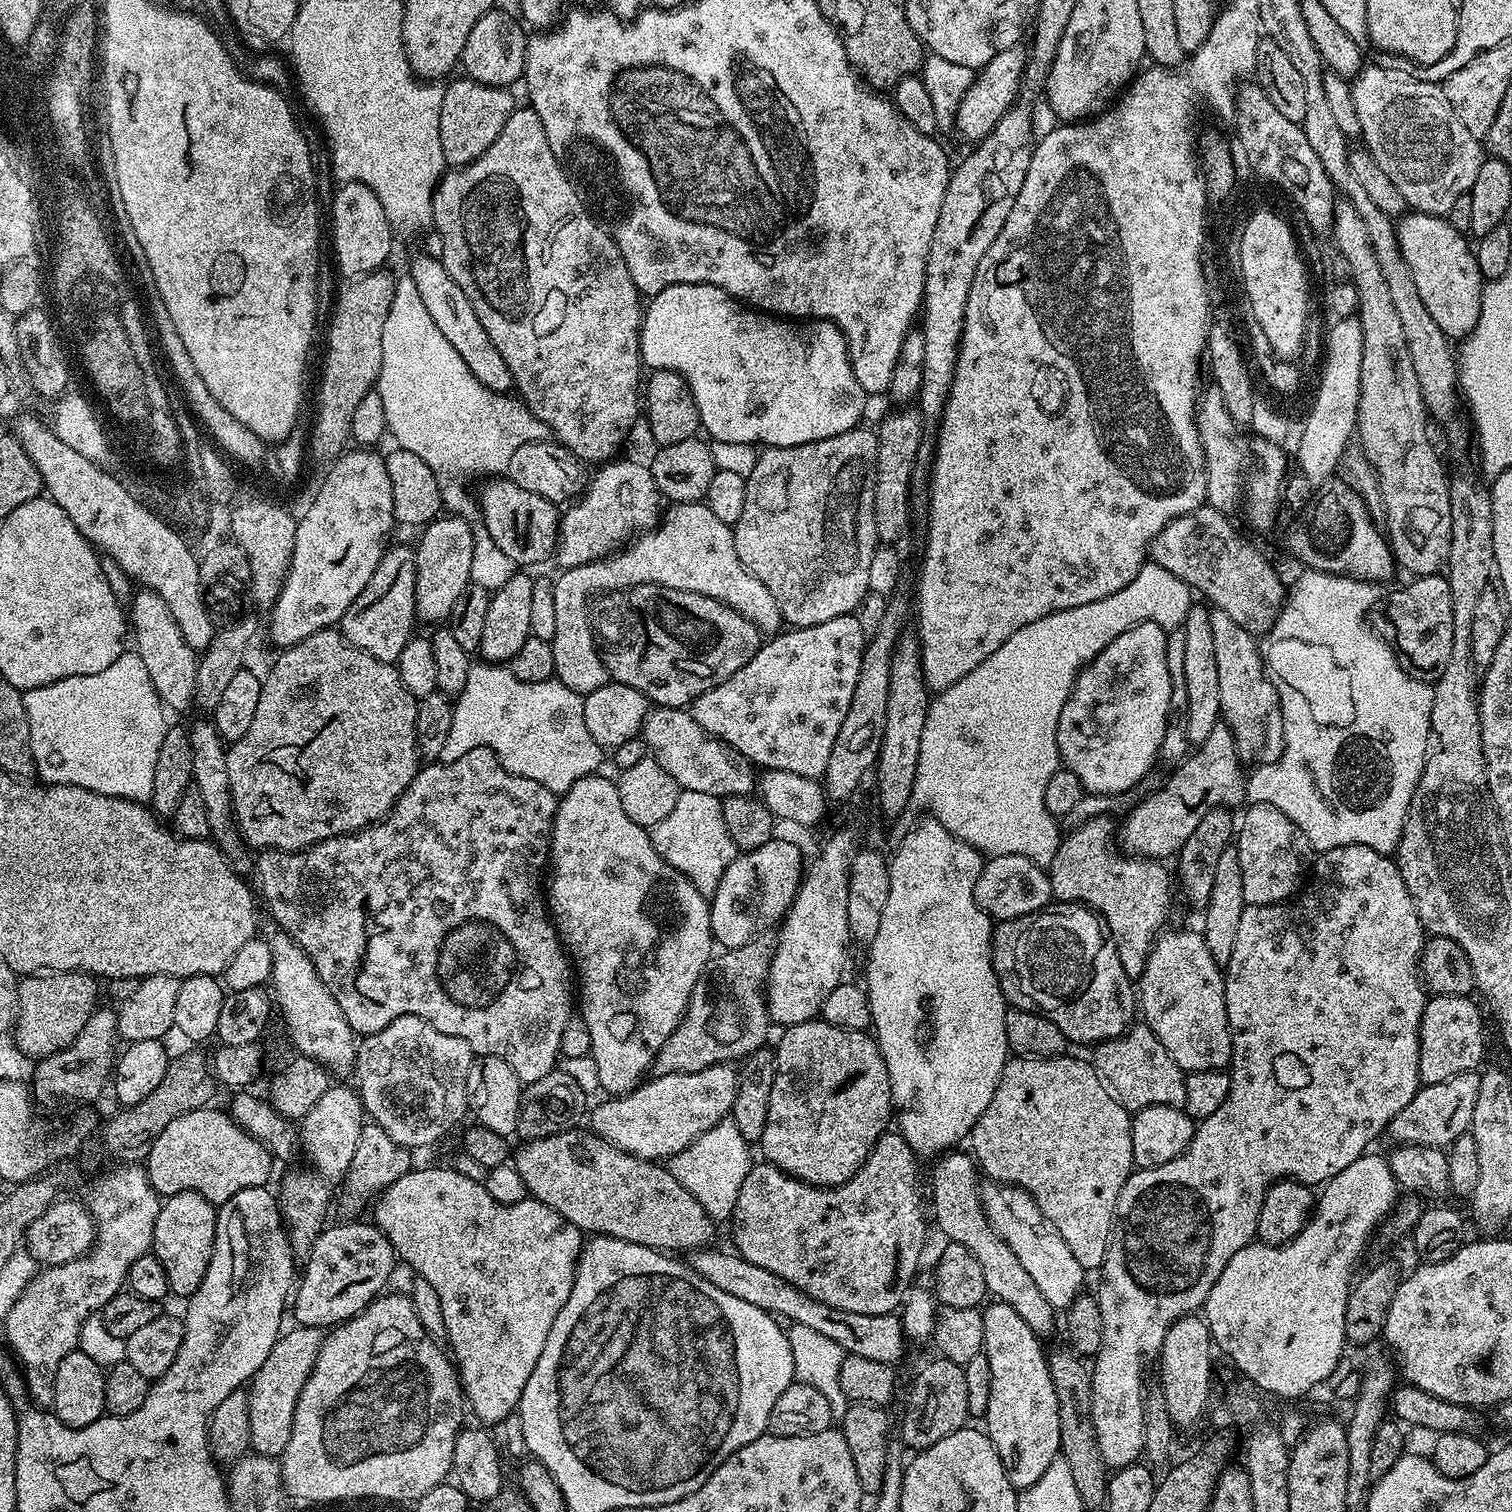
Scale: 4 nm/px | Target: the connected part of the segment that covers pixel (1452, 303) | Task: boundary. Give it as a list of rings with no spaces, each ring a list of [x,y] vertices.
[[[1415,210],[1399,217],[1396,237],[1402,258],[1406,258],[1406,266],[1410,266],[1414,286],[1418,286],[1422,303],[1426,305],[1426,311],[1434,318],[1434,322],[1438,322],[1449,341],[1459,342],[1469,336],[1482,310],[1482,294],[1486,283],[1483,274],[1479,272],[1473,245],[1468,245],[1469,237],[1459,232],[1445,217]]]

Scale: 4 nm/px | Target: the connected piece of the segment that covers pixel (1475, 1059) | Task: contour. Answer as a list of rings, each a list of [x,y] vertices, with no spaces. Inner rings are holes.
[[[1432,996],[1425,1003],[1418,1050],[1421,1085],[1446,1082],[1446,1078],[1454,1078],[1454,1074],[1481,1067],[1480,1059],[1484,1056],[1484,1020],[1474,1001],[1472,996]]]

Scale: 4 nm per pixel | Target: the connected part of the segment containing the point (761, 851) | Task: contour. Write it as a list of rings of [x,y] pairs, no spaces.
[[[774,838],[766,842],[766,846],[758,846],[758,850],[740,852],[730,866],[726,866],[726,874],[722,874],[722,882],[718,882],[718,890],[710,897],[713,941],[727,950],[746,946],[772,930],[768,928],[775,929],[799,892],[805,871],[806,859],[792,840]]]

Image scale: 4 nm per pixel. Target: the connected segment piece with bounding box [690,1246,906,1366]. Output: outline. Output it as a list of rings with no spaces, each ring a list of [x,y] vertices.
[[[716,1246],[697,1248],[691,1253],[690,1266],[710,1286],[718,1286],[725,1294],[734,1294],[734,1298],[742,1298],[742,1302],[750,1302],[750,1306],[758,1306],[758,1310],[785,1316],[792,1324],[810,1326],[818,1330],[818,1334],[826,1334],[833,1342],[838,1342],[842,1350],[849,1356],[871,1358],[873,1362],[899,1365],[904,1356],[906,1337],[904,1325],[899,1315],[871,1316],[870,1314],[850,1314],[842,1310],[834,1310],[834,1306],[826,1306],[798,1290],[790,1282],[778,1278],[778,1274],[770,1274],[770,1270],[762,1270],[762,1266],[754,1266],[754,1262],[746,1262],[735,1251],[719,1252]]]

